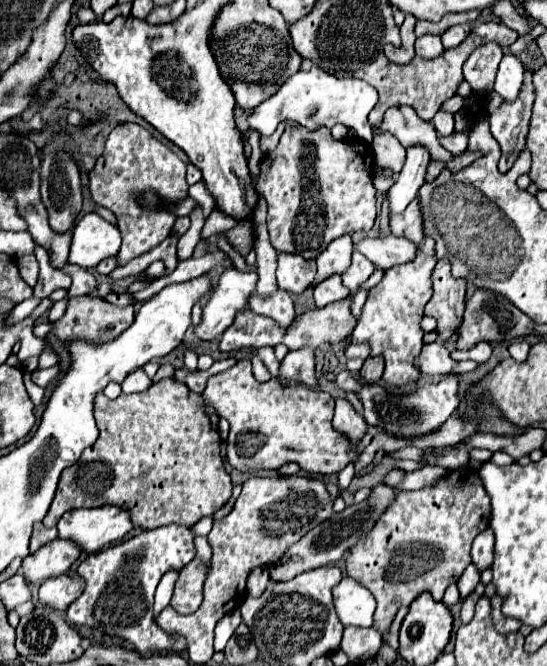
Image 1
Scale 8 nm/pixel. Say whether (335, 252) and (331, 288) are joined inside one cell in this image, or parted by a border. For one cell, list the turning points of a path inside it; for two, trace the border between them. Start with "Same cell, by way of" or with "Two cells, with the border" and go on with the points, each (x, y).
Two cells, with the border (314, 288), (316, 288), (322, 281), (325, 281), (326, 279), (332, 277), (332, 275), (341, 274)

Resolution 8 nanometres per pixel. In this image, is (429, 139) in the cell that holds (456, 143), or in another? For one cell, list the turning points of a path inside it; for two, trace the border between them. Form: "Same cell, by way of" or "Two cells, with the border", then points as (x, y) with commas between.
Two cells, with the border (438, 134), (437, 136), (440, 145), (442, 145), (442, 147), (445, 147), (446, 151), (449, 151), (453, 156)

